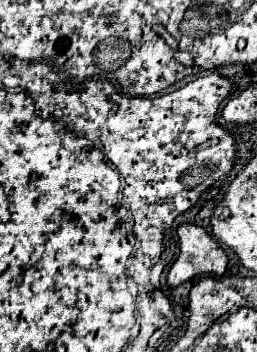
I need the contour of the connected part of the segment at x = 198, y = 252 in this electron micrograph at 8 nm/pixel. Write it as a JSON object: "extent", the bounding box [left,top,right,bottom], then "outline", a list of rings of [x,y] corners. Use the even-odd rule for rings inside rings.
{"extent":[166,224,228,286],"outline":[[[180,224],[178,240],[180,254],[166,276],[168,286],[180,286],[194,276],[222,276],[226,272],[228,256],[204,228]]]}

